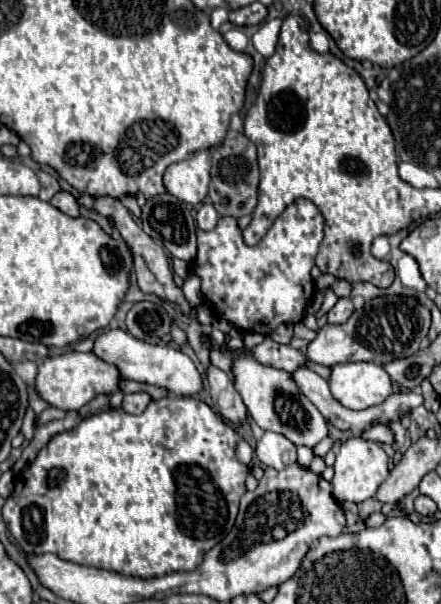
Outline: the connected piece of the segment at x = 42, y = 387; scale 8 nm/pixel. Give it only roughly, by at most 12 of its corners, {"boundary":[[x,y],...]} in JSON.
{"boundary":[[93,352],[47,356],[35,392],[81,410],[119,388],[119,372]]}

